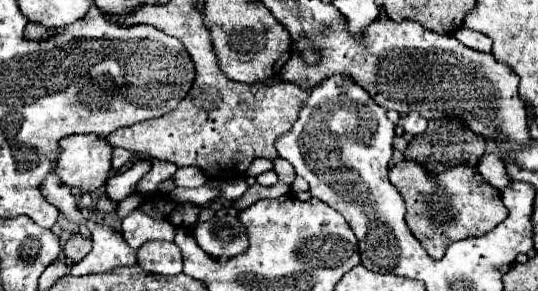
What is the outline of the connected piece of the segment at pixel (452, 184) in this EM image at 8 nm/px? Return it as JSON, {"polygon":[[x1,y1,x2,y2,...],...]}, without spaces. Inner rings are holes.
{"polygon":[[403,158,401,162,397,162,389,170,389,180,401,192,401,196,405,200,407,228,421,242,421,246,427,250,427,254,435,260,443,258,449,244,453,244,457,240,463,240,463,238,485,236,487,232,491,232,495,226,499,226,507,218,507,210,501,202,501,194,481,178,477,166,453,166,453,168,445,170,437,176,429,176,429,174,425,174,425,168,419,162]]}

